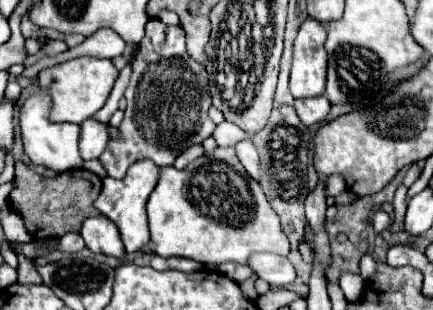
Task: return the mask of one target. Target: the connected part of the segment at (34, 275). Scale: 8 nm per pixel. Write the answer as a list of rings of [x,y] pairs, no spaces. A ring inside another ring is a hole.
[[[16,251],[16,255],[18,255],[18,261],[20,261],[20,265],[18,265],[18,283],[22,283],[22,285],[36,285],[38,283],[40,285],[42,279],[40,279],[38,271],[34,269],[32,261],[26,255],[18,253],[18,251]]]

